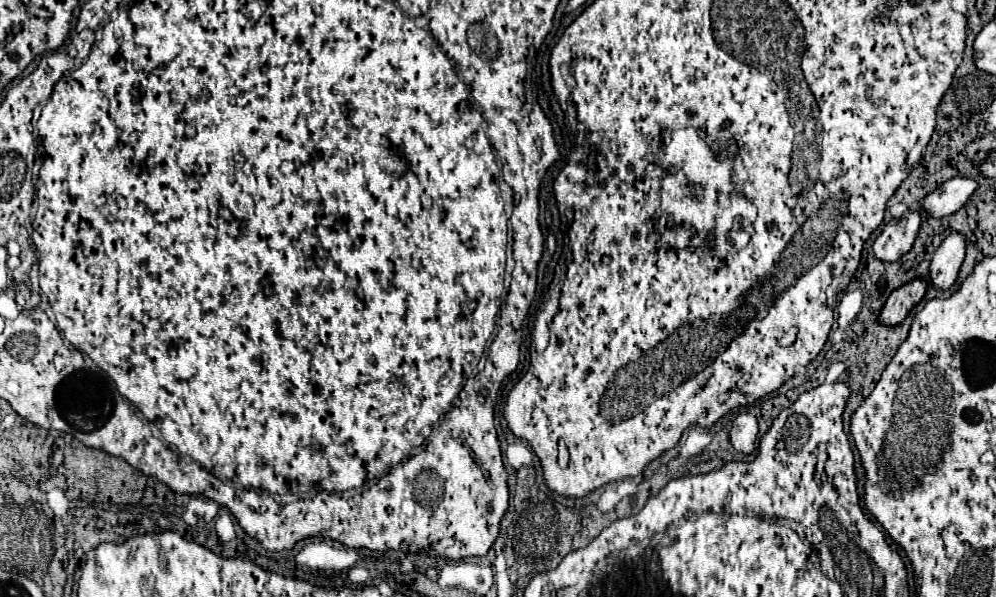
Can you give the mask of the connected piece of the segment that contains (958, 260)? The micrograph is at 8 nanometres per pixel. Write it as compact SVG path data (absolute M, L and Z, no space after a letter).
M951 233L935 251L929 265L929 279L941 291L947 291L959 273L965 259L965 239L959 233Z

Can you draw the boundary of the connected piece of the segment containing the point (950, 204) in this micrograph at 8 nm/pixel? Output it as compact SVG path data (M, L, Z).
M965 177L949 179L923 199L923 209L927 215L935 219L947 217L957 209L961 209L975 189L977 189L977 183L973 179L965 179Z

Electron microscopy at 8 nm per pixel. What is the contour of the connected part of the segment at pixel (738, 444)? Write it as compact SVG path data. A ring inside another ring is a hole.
M739 413L731 427L731 445L739 453L751 453L755 447L757 431L759 431L757 419L751 413Z

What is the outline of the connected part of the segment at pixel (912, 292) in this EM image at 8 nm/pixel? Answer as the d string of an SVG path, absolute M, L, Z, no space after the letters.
M913 279L905 285L901 285L899 289L895 289L889 299L885 301L885 305L879 311L877 323L885 325L885 327L897 327L905 321L905 317L909 315L909 311L923 299L927 291L927 281L925 279Z

